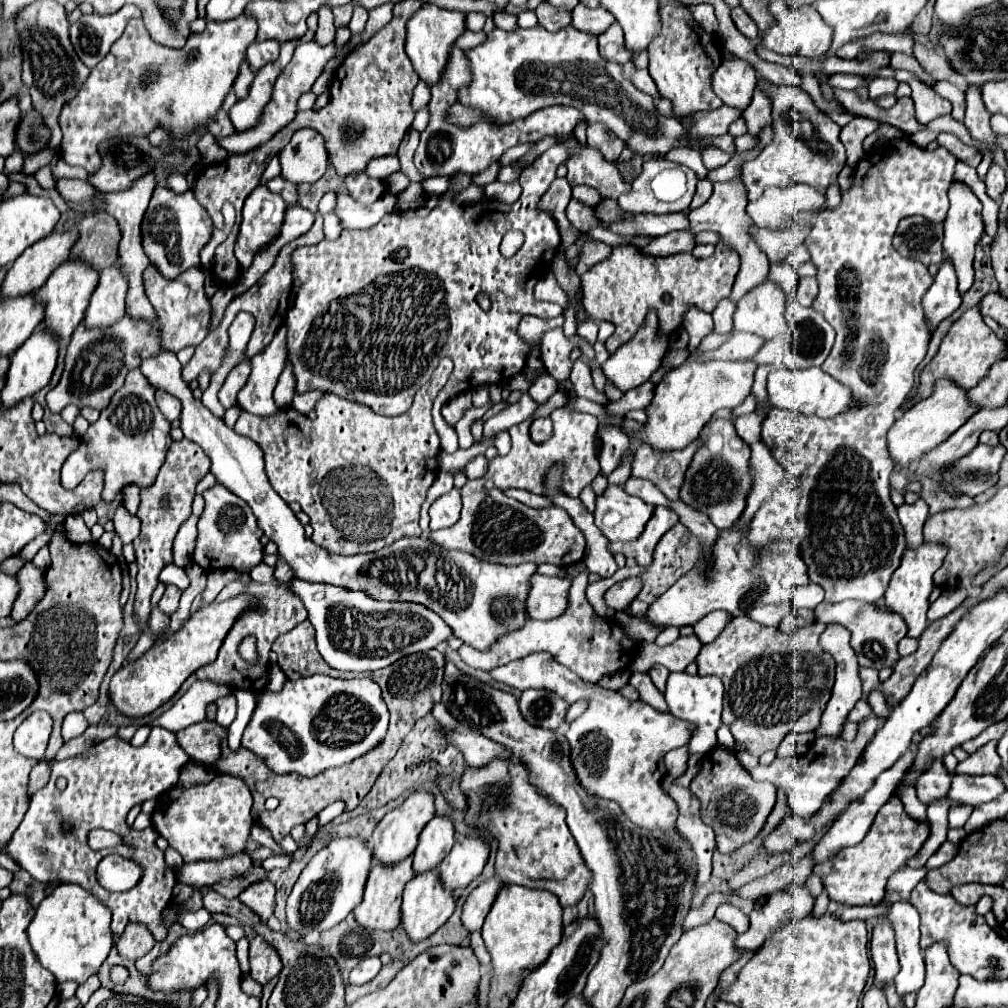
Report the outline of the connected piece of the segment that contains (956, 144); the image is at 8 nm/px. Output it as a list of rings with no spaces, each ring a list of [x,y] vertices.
[[[940,133],[936,141],[942,147],[946,147],[958,161],[962,161],[962,163],[966,163],[970,167],[976,167],[980,163],[980,157],[982,157],[980,151],[974,149],[974,147],[970,147],[970,145],[964,145],[956,135],[952,135],[952,133]]]

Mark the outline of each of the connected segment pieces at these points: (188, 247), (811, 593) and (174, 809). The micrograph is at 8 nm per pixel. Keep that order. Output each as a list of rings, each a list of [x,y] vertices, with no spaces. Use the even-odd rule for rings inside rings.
[[[156,187],[150,207],[142,221],[144,251],[150,263],[160,269],[166,279],[176,279],[190,267],[200,267],[200,251],[212,237],[212,219],[208,211],[196,201],[192,191],[176,195],[168,187]]]
[[[808,583],[794,589],[794,605],[798,609],[816,609],[820,603],[820,585]]]
[[[216,775],[206,785],[196,785],[188,789],[176,785],[164,795],[160,795],[154,815],[152,815],[152,825],[162,837],[168,839],[170,847],[182,855],[184,863],[202,861],[202,859],[222,859],[224,855],[234,855],[234,853],[244,851],[246,839],[250,837],[250,829],[254,823],[250,809],[252,809],[252,795],[246,783],[234,775]]]

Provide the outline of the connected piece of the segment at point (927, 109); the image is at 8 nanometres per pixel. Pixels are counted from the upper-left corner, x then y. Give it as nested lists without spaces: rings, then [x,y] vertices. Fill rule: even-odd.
[[[894,71],[894,77],[900,83],[904,81],[904,83],[908,83],[912,87],[912,99],[914,99],[914,107],[916,107],[916,121],[920,121],[920,125],[926,125],[932,119],[936,119],[940,115],[948,115],[952,111],[950,101],[942,99],[934,89],[920,83],[908,71]]]

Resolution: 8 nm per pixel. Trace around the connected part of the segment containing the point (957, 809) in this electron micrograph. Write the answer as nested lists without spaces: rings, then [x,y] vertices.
[[[952,805],[950,807],[950,827],[964,827],[964,823],[968,821],[972,813],[972,807],[966,807],[966,805]]]

